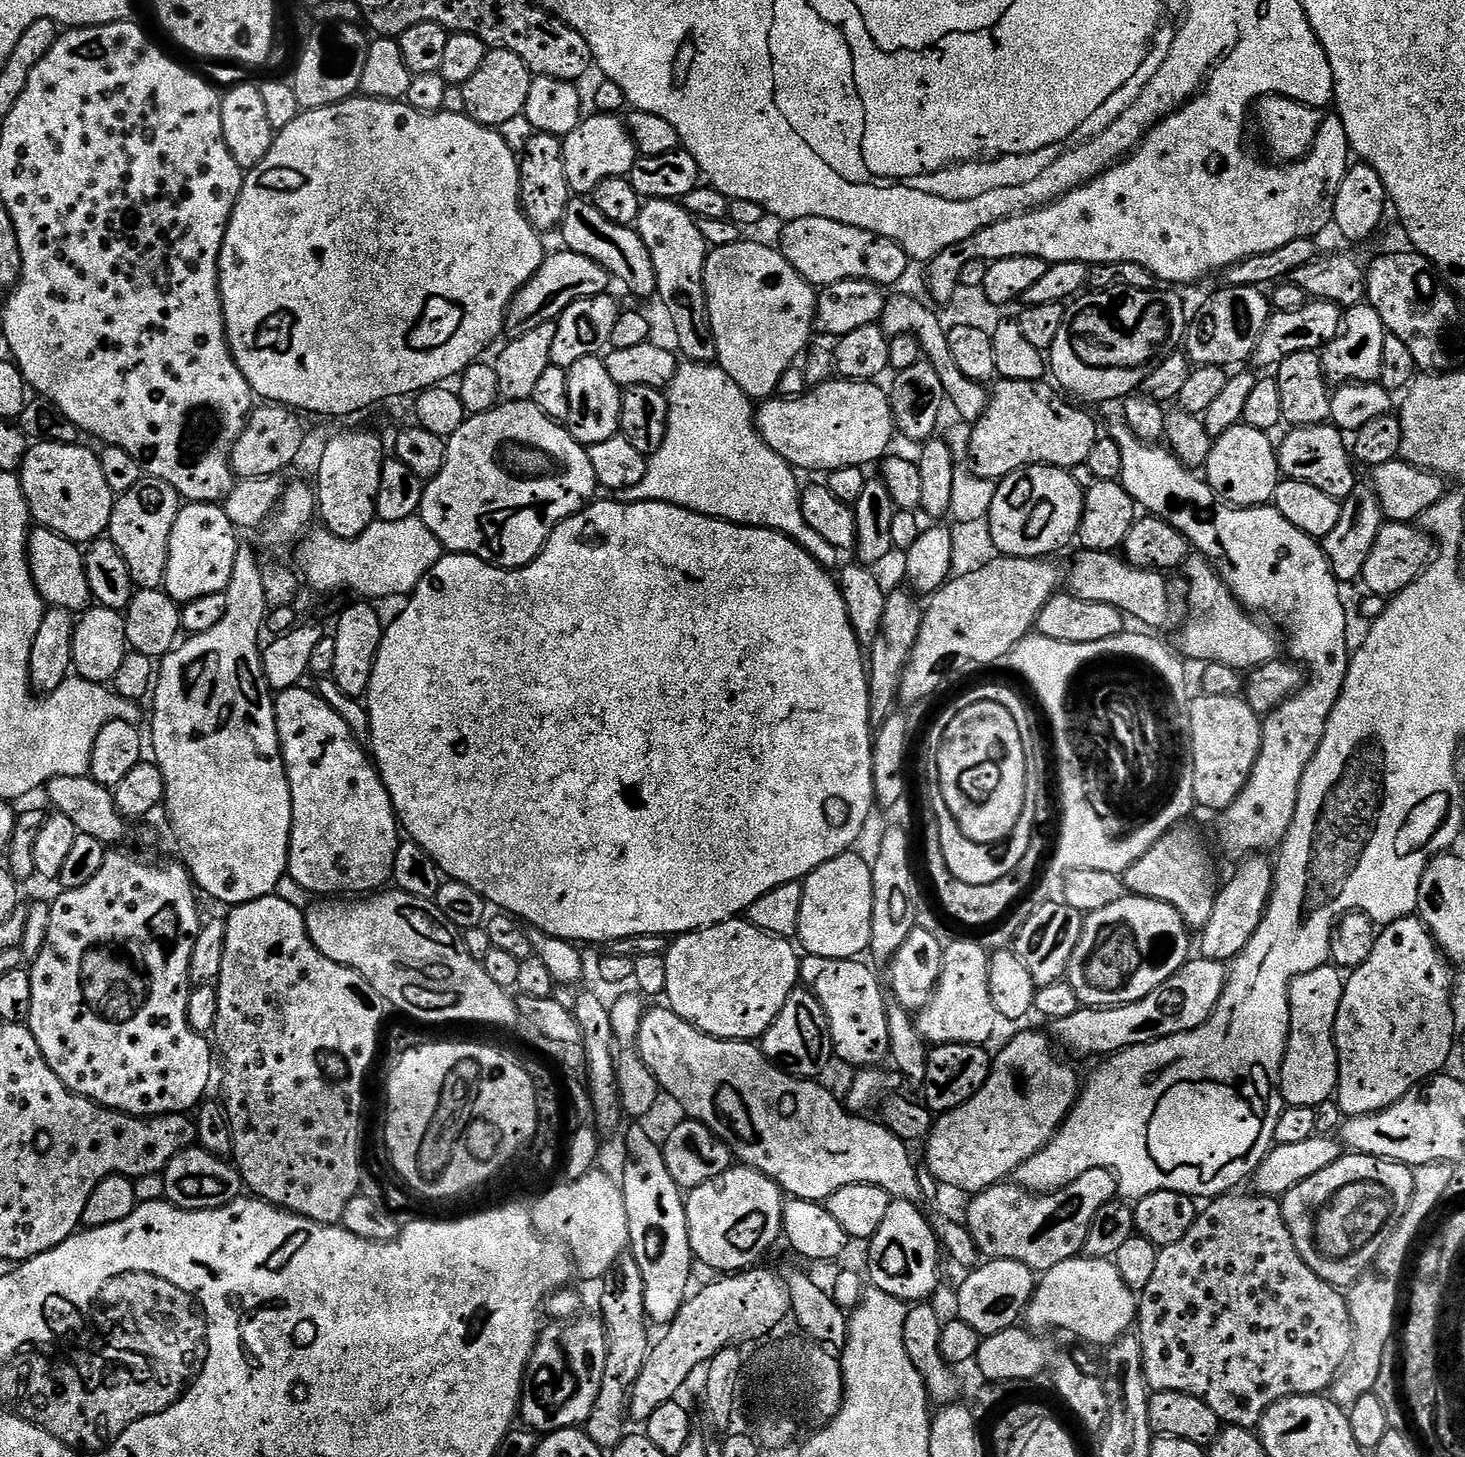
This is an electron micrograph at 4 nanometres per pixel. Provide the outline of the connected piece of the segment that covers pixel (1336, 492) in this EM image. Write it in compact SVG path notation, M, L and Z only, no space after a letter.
M1332 424L1293 427L1277 445L1277 460L1281 473L1291 480L1310 482L1324 494L1341 502L1352 496L1358 477L1350 465L1350 452L1346 450L1343 433Z

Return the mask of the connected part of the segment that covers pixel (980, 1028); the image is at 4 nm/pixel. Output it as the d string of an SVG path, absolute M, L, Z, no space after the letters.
M952 940L944 944L942 974L936 983L934 994L926 1008L918 1013L919 1032L929 1045L937 1044L979 1044L987 1045L988 1039L996 1032L998 1017L994 1002L990 998L990 962L989 949L984 949L976 940Z

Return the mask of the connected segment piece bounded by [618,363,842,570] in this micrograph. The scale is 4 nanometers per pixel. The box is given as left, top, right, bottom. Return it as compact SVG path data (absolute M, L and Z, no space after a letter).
M715 363L684 364L677 367L671 384L666 389L668 398L668 429L662 446L648 461L646 478L638 482L638 486L619 492L619 499L626 504L637 504L643 500L657 500L663 504L673 504L703 516L713 516L715 520L729 520L732 524L744 524L747 528L773 528L783 532L794 542L798 542L819 562L829 570L841 567L841 549L830 546L826 538L810 530L806 526L806 518L802 518L800 494L802 484L796 481L797 469L786 462L761 438L756 429L753 401Z

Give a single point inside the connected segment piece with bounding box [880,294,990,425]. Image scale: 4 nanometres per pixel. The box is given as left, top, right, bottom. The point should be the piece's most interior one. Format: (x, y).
(969, 399)

